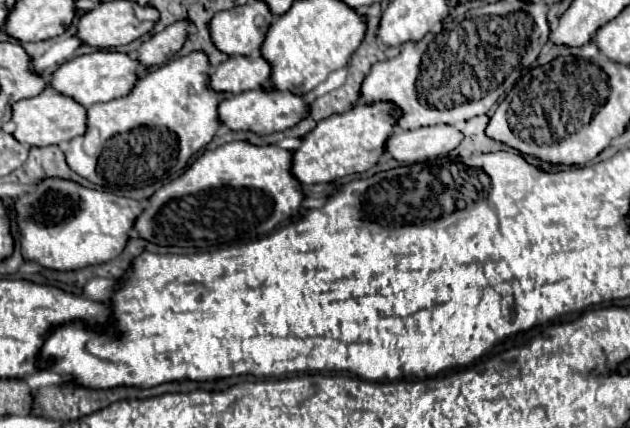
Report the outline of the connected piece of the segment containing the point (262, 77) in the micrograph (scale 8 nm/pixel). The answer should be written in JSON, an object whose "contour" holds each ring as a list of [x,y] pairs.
{"contour":[[[232,56],[210,74],[210,86],[218,92],[246,92],[270,82],[272,66],[262,56]]]}

